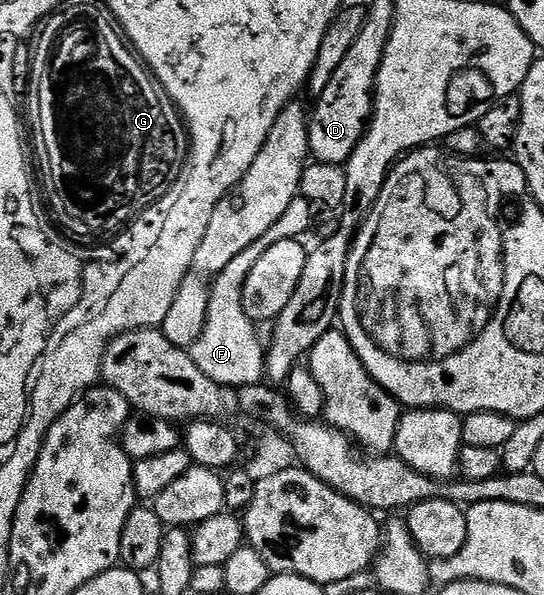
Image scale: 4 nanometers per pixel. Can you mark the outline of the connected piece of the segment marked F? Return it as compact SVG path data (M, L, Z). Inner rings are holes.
M301 194L294 197L286 211L272 224L255 243L248 245L211 281L208 314L205 316L204 330L196 344L189 347L193 363L210 380L223 388L259 385L265 377L265 347L257 334L257 327L247 316L242 306L241 290L256 261L268 252L272 245L281 240L301 239L312 224L313 203Z

